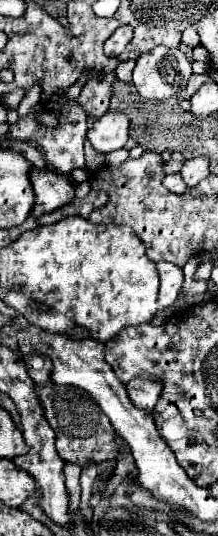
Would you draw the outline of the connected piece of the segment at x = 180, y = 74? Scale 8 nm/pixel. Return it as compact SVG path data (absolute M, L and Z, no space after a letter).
M154 47L136 61L132 83L144 99L176 97L192 75L190 59L176 47Z

